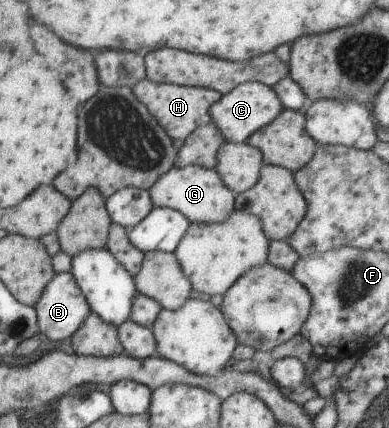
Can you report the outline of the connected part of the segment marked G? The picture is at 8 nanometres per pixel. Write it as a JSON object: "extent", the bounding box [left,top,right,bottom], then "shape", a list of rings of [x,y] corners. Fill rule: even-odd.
{"extent":[147,165,233,223],"shape":[[[199,165],[175,167],[162,174],[147,190],[153,207],[169,207],[179,211],[191,223],[218,223],[231,216],[233,210],[233,192],[222,179],[218,171]]]}

